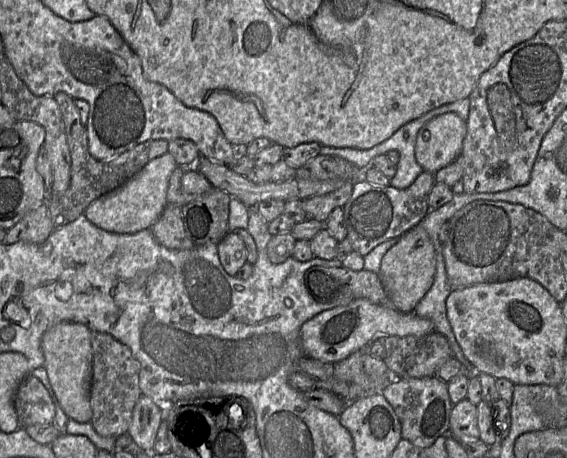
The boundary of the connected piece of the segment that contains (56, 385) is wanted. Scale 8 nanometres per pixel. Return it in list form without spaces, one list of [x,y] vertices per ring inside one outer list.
[[[60,322],[50,327],[42,336],[41,348],[44,368],[54,394],[69,419],[88,423],[92,418],[90,388],[93,370],[93,352],[90,329],[77,322]]]

